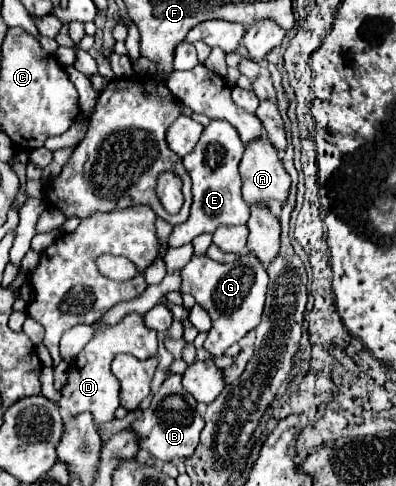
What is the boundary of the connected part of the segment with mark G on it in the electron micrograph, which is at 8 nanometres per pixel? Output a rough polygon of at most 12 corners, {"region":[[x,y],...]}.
{"region":[[194,254],[180,292],[212,318],[222,356],[260,324],[268,274],[252,254]]}

